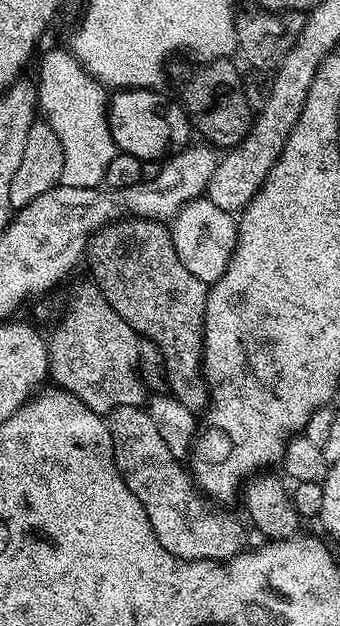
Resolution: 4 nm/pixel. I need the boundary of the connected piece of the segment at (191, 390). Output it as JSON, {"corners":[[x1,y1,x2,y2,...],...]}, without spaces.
{"corners":[[126,216,91,234,85,257,85,266,87,265,88,271,91,272,90,280,101,291,109,307,113,307,113,311,117,311,117,315,121,315,121,319,125,319,125,323,129,323,129,327,133,327,135,333,152,341,159,348,160,355,164,357,164,363,167,365,170,396,192,411,206,410,209,405,209,390,201,372,201,354,203,316,209,286,201,283,197,275,189,275,189,271,185,271,185,263,177,259,170,228,162,221]]}

